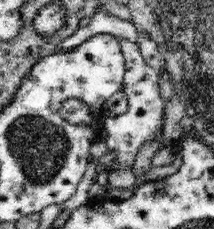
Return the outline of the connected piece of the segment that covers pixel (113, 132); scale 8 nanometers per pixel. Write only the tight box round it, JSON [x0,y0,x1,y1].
[103,39,165,172]

